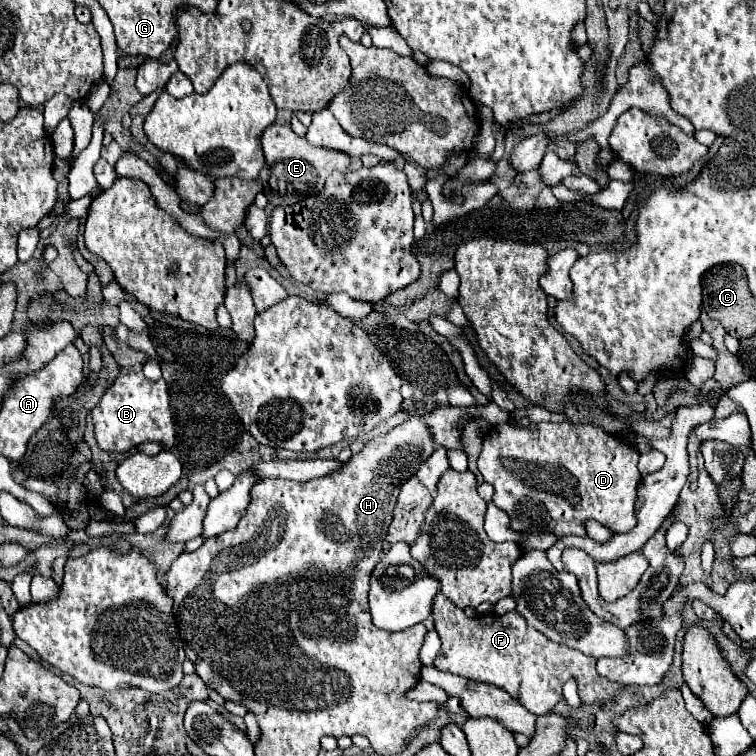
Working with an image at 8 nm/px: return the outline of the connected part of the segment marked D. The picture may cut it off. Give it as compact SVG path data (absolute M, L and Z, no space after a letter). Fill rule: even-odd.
M512 423L496 425L492 431L488 431L488 437L484 437L482 451L480 451L480 457L478 457L478 469L480 469L482 477L484 477L484 481L492 483L494 489L496 489L494 505L508 513L512 529L524 531L524 533L554 531L558 537L562 537L562 535L580 535L580 537L584 537L586 535L586 529L584 529L584 521L586 519L602 521L602 525L606 525L610 531L628 531L628 529L632 529L636 525L634 503L636 503L636 489L638 489L638 483L640 483L640 471L638 471L636 465L638 465L638 451L634 447L616 441L614 437L610 437L608 433L604 433L598 427L592 427L592 425L572 425L572 423L540 423L536 427L530 427L530 429L522 429L522 427L516 427ZM504 461L512 461L510 469L506 469Z

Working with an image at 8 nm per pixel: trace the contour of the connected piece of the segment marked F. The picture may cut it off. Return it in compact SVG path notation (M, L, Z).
M440 593L434 599L432 617L442 639L442 649L434 659L434 667L474 679L478 683L496 685L516 697L534 715L550 713L550 709L562 699L562 685L570 678L578 683L581 702L590 705L606 705L612 701L614 691L622 687L598 675L594 657L546 639L546 635L530 627L522 615L516 615L516 611L502 617L494 613L476 613L474 617L468 617L450 599L446 599L446 595Z

